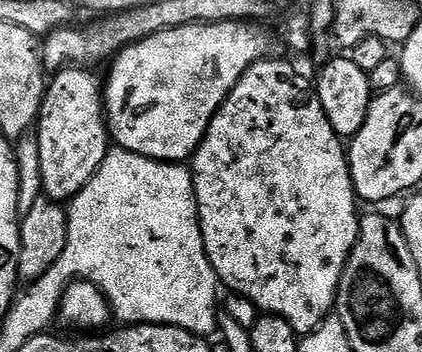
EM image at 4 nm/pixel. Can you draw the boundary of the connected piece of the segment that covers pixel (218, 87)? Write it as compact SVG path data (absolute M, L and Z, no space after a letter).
M245 20L235 22L206 22L195 26L184 26L183 28L171 28L167 32L159 32L155 36L147 36L147 40L139 40L127 48L123 48L108 63L109 75L103 78L103 117L109 127L110 139L120 149L130 150L132 154L154 158L160 162L184 163L192 159L193 154L201 146L205 134L209 131L211 120L216 116L219 107L227 100L229 93L235 88L235 84L242 78L254 64L262 61L269 50L269 38L261 30L256 30L256 25Z

